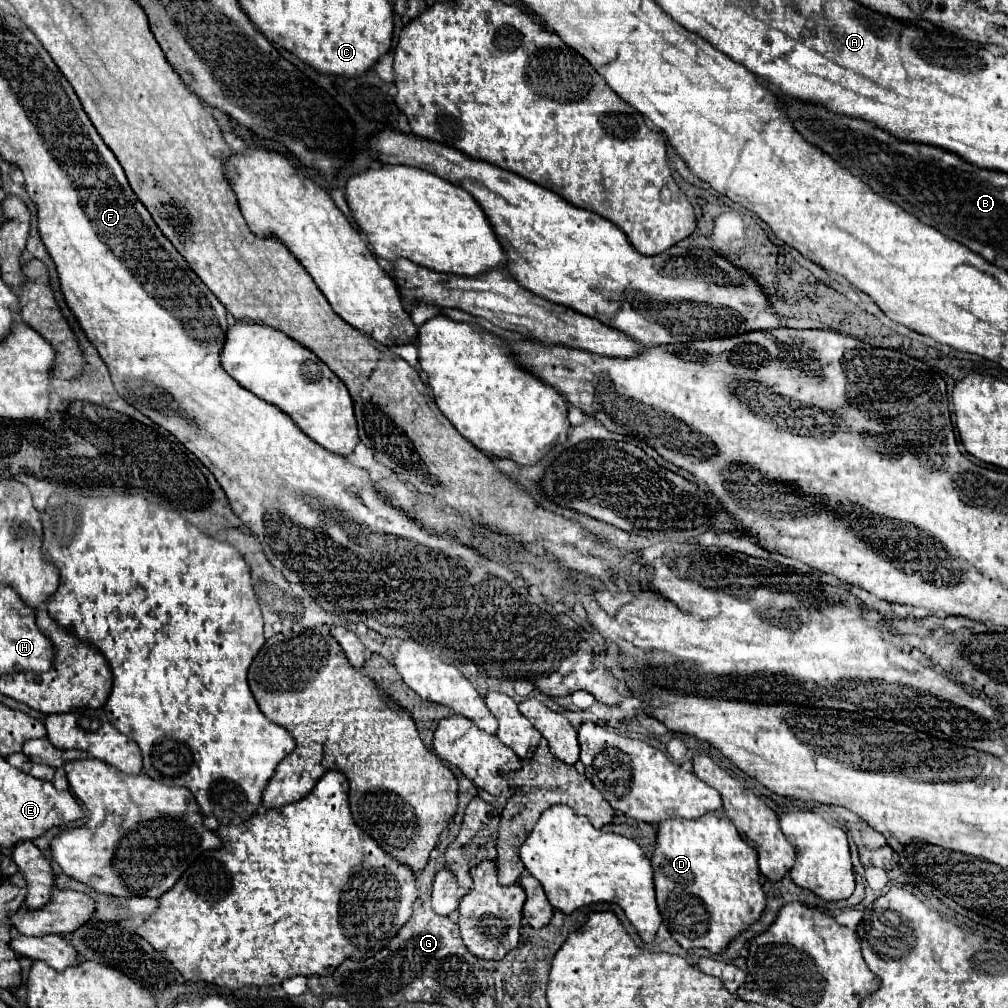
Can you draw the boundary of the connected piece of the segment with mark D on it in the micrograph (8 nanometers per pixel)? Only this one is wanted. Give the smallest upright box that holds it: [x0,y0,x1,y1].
[651,810,765,952]

